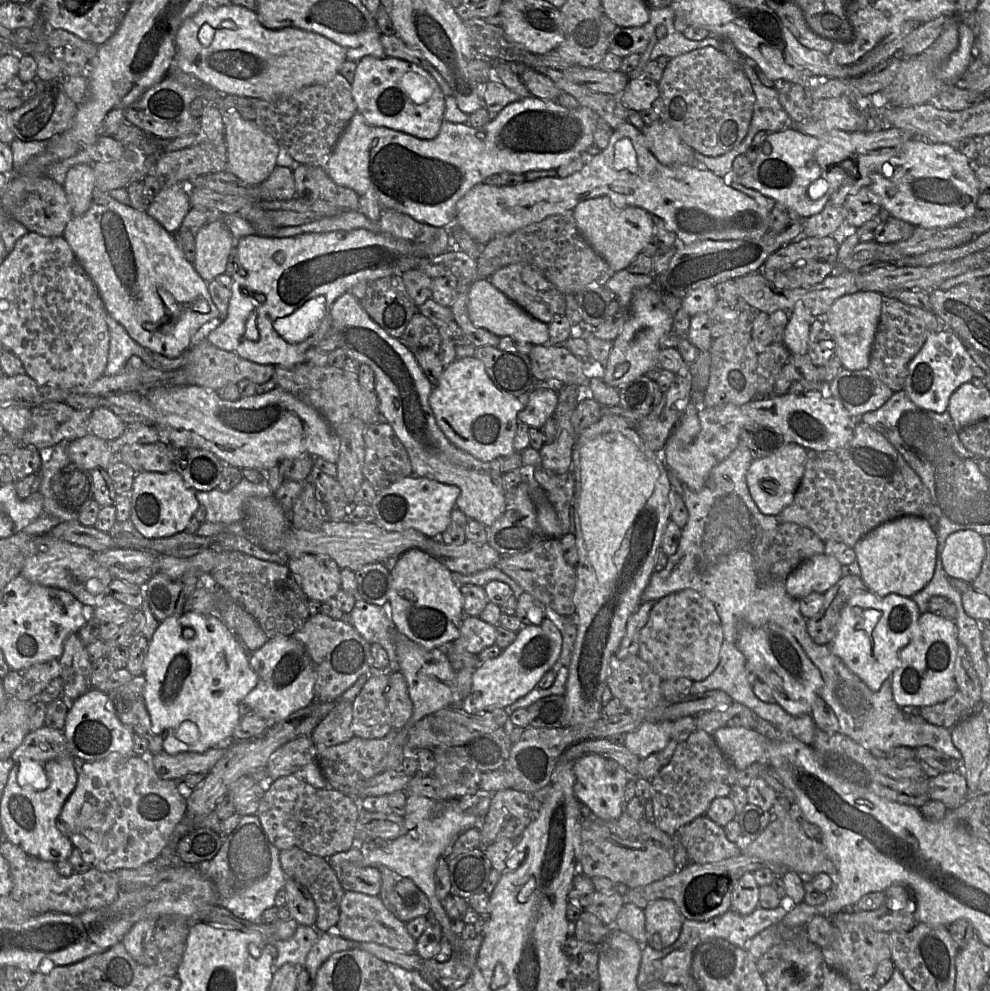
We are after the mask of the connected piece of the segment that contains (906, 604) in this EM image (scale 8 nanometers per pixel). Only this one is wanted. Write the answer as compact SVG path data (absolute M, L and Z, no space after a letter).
M865 590L843 607L830 649L867 687L876 692L899 665L900 652L910 642L921 613L910 598L898 594L878 596Z

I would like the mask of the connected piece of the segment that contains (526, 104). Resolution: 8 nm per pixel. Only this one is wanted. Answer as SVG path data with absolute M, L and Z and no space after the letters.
M529 95L507 105L484 127L444 121L434 139L423 140L404 132L372 126L356 112L326 158L324 169L337 185L352 189L359 196L376 199L382 209L404 213L420 223L448 228L455 221L458 201L476 185L485 184L488 176L557 169L584 153L594 145L596 120L596 114L587 107L569 109L557 101Z

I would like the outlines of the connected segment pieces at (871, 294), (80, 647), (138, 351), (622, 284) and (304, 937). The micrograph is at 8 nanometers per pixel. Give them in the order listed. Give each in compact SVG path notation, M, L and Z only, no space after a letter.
M859 291L840 297L822 317L835 342L835 355L844 369L851 371L869 368L872 345L882 312L884 296L875 291Z
M73 633L65 640L63 654L58 661L61 666L61 678L64 682L61 699L68 704L69 710L75 700L94 688L91 680L92 662L79 633Z
M108 313L105 320L110 337L105 375L114 376L119 374L124 370L128 360L132 356L140 357L146 366L153 367L152 352L137 344L128 335L124 327Z
M627 269L615 272L605 284L618 298L620 308L627 310L631 304L633 294L637 289L652 287L655 275L633 274Z
M298 925L295 934L288 940L279 940L275 943L278 950L273 959L275 968L286 963L294 964L298 968L304 968L306 957L312 946L317 942L321 932L312 926Z

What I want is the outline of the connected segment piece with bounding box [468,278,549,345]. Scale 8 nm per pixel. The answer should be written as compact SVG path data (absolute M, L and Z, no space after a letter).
M488 278L478 279L469 290L468 315L471 322L485 328L495 335L512 336L532 345L549 343L549 331L546 323L534 318L515 302L498 290Z

